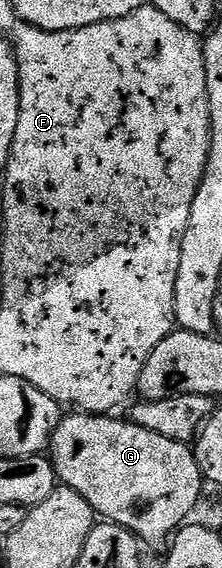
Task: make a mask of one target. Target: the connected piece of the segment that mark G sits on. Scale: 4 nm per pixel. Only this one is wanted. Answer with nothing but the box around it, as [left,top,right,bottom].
[51,413,205,551]

